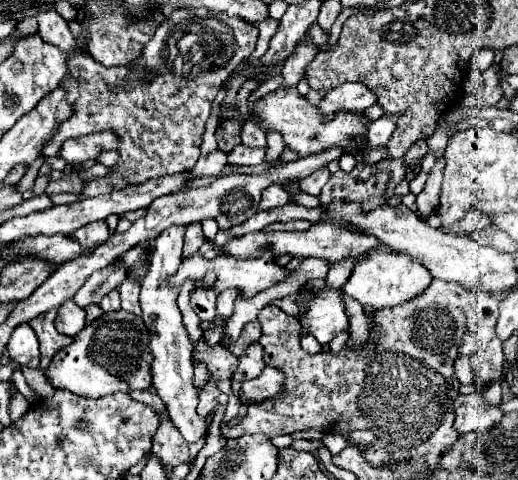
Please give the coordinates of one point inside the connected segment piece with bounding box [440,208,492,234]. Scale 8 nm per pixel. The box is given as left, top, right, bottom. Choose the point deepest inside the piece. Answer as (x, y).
(474, 220)

